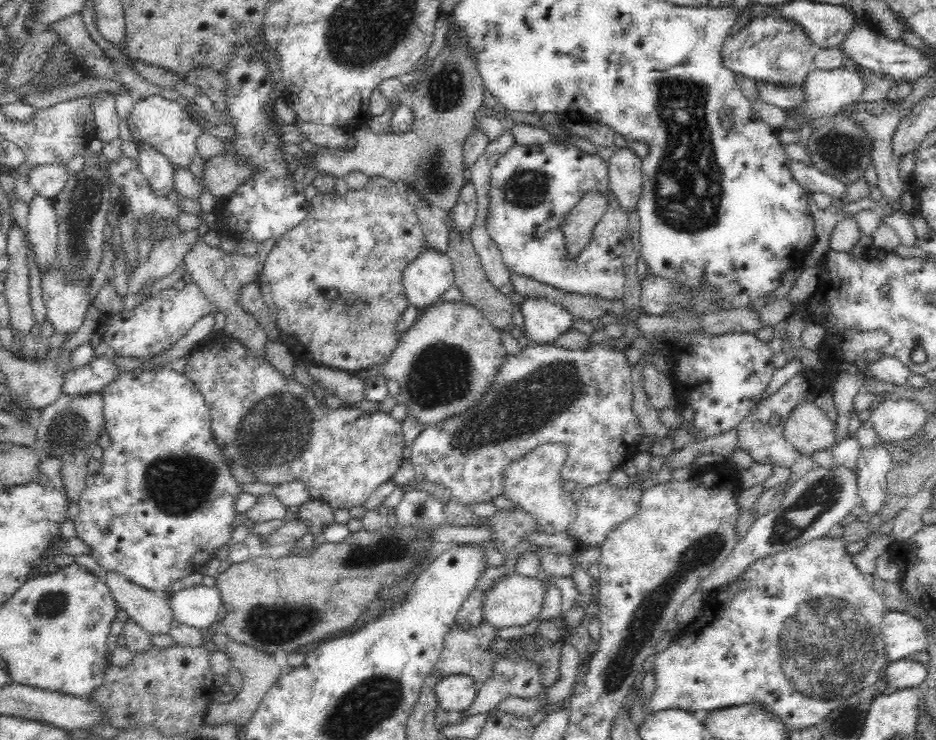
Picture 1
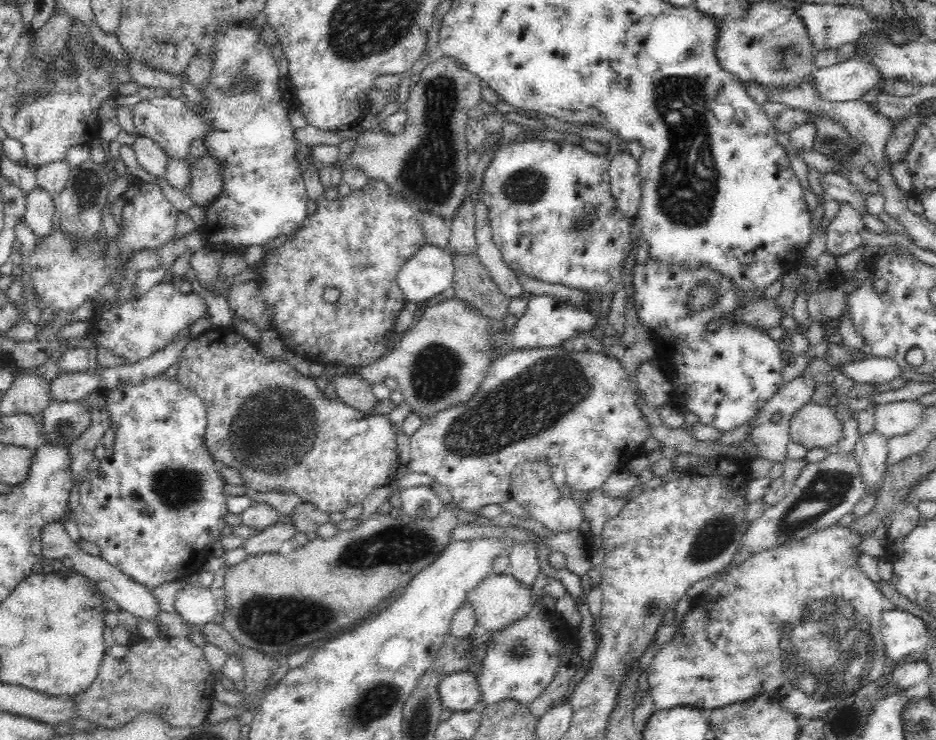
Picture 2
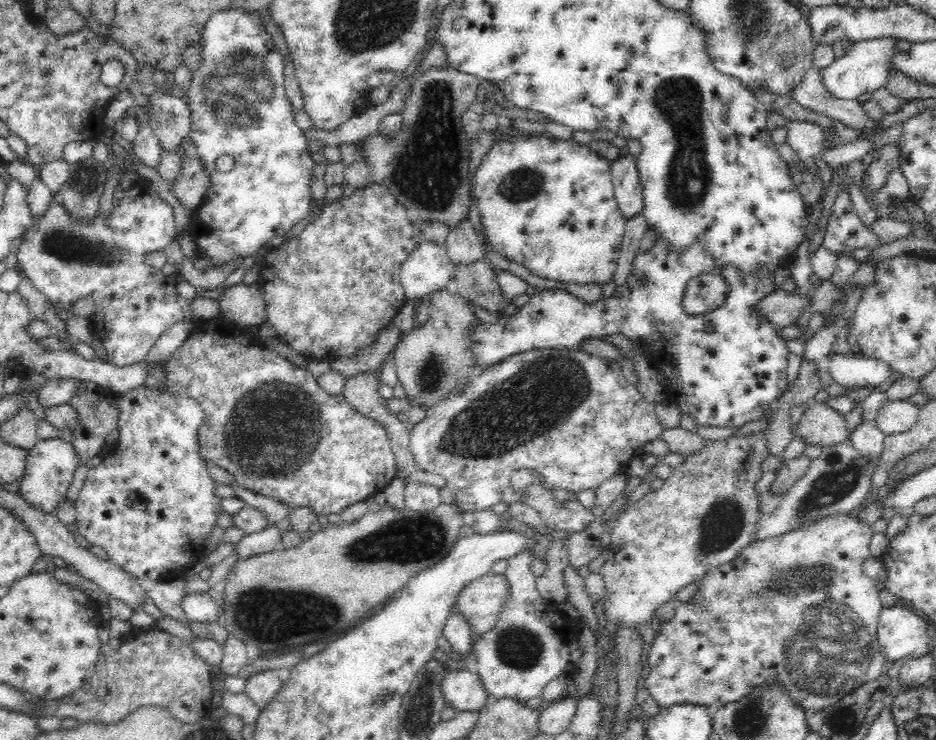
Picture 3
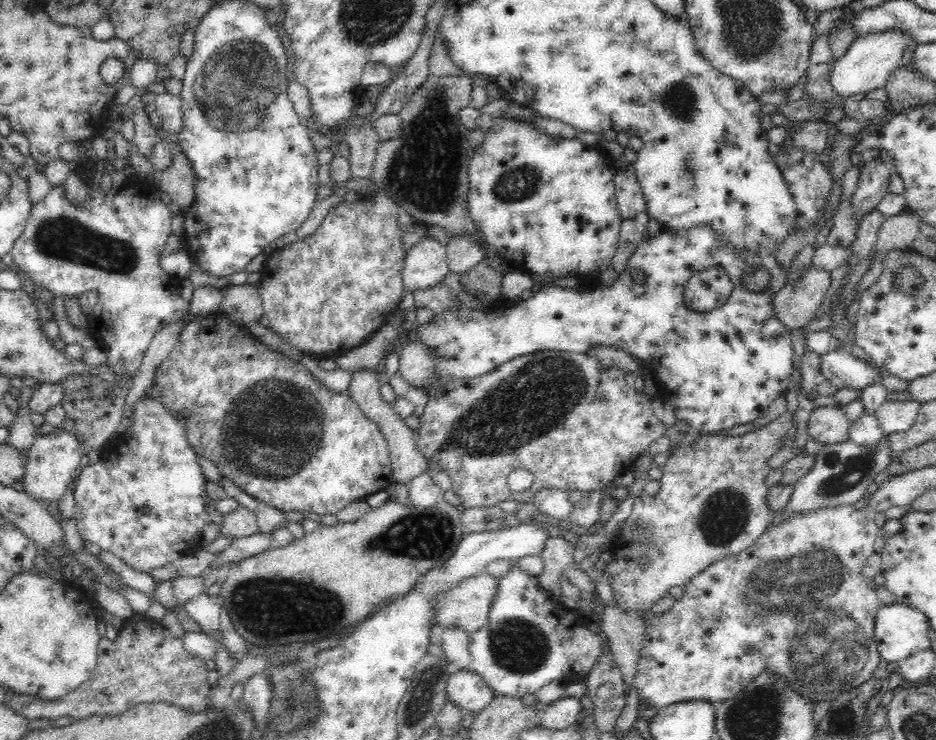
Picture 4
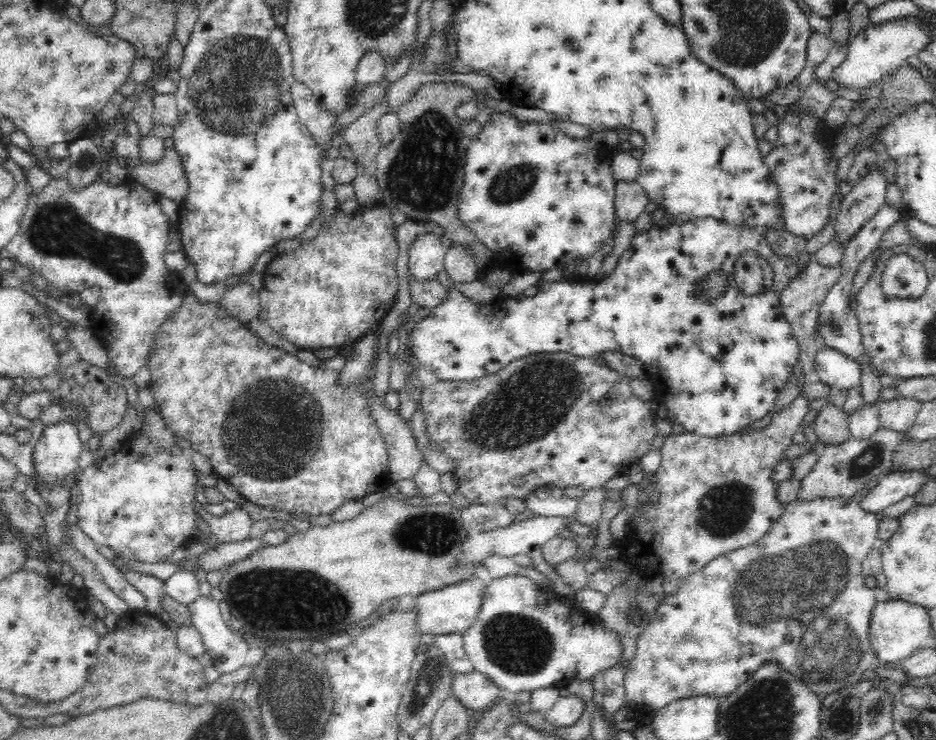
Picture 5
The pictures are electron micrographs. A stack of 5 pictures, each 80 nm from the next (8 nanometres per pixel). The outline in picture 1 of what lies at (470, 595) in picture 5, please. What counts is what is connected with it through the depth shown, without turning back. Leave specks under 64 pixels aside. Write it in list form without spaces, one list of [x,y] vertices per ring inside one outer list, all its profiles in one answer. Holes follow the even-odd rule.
[[[512,572],[501,578],[483,598],[483,620],[496,628],[508,626],[526,626],[540,614],[545,594],[551,584],[544,576],[522,576]]]

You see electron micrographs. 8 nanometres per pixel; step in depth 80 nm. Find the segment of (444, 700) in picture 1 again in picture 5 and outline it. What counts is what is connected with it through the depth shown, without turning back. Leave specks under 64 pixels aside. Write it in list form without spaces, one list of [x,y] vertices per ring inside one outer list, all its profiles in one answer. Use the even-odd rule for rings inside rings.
[[[473,670],[466,674],[453,673],[452,695],[473,715],[488,708],[501,694],[492,679],[488,679],[481,672]]]

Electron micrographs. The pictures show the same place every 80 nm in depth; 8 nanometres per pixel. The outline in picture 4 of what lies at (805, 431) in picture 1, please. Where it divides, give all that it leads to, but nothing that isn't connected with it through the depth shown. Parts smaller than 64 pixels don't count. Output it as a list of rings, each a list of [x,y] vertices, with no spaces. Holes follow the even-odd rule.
[[[837,406],[814,408],[806,421],[808,436],[822,447],[849,439],[850,421]]]

